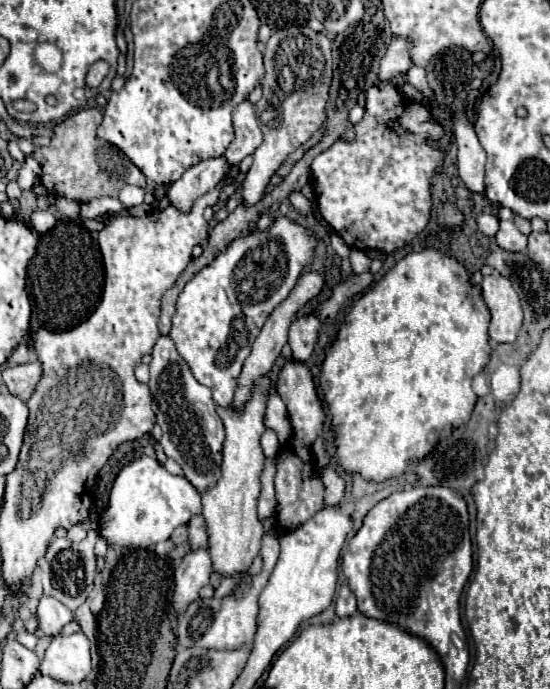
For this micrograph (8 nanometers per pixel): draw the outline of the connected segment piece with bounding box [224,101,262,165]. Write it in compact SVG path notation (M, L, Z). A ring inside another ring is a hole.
M244 101L234 109L232 119L234 119L236 139L230 143L224 157L228 159L230 165L238 165L246 155L252 155L254 149L262 143L262 131L258 125L256 109L248 101Z

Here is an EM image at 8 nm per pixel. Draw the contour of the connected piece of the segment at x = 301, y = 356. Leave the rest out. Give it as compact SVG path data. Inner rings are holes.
M306 315L292 321L288 333L288 345L292 347L292 357L296 361L310 359L318 339L318 331L320 331L320 321L314 315Z

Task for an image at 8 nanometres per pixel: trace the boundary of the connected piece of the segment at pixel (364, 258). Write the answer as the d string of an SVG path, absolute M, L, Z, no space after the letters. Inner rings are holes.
M352 251L350 253L350 265L352 265L352 271L356 275L366 273L370 269L370 257L366 253L362 253L362 251Z

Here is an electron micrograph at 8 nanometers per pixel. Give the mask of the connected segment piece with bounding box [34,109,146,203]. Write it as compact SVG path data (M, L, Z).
M82 109L54 127L54 137L48 147L40 147L34 157L42 165L42 185L50 195L64 197L76 203L88 203L94 197L118 197L124 185L146 187L142 171L114 145L96 135L102 123L98 109Z

